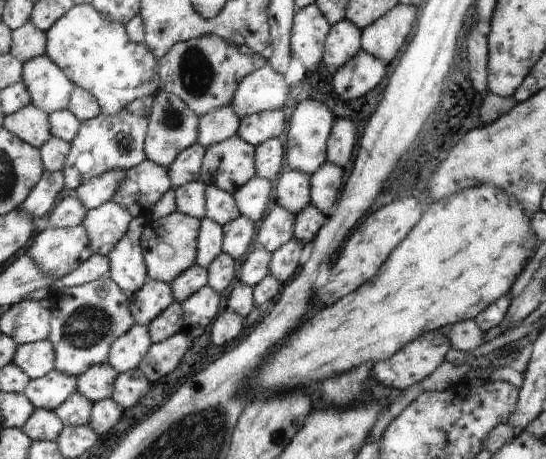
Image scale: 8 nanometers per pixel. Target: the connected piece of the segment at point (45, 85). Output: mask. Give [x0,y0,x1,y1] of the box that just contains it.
[24,54,77,115]

